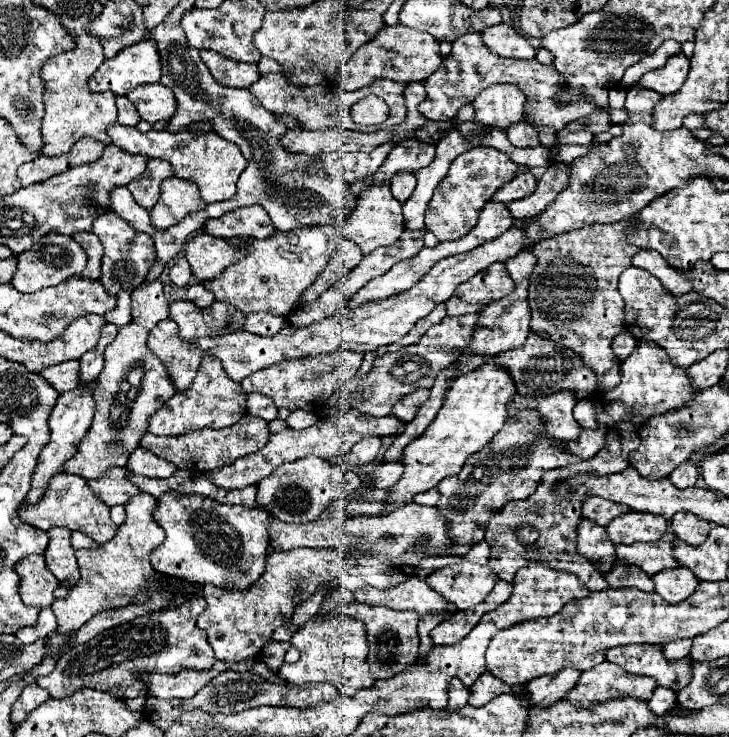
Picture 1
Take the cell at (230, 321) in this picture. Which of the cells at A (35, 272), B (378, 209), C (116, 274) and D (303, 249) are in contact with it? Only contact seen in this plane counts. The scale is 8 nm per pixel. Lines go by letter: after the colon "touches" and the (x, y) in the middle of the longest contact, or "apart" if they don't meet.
A: apart
B: apart
C: apart
D: touches (232, 305)

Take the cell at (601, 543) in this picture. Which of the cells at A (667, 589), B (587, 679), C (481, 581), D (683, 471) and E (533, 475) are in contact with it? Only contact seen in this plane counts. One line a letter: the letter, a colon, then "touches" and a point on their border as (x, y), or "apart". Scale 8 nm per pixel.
A: apart
B: apart
C: apart
D: apart
E: apart

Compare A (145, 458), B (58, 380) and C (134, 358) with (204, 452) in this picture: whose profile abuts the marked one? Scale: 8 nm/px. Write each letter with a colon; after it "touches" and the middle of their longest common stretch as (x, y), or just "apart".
A: touches (158, 456)
B: apart
C: touches (142, 437)

